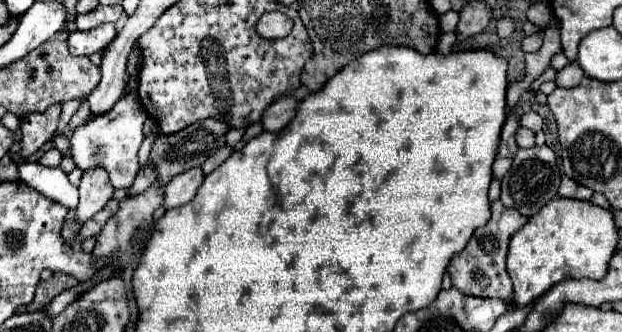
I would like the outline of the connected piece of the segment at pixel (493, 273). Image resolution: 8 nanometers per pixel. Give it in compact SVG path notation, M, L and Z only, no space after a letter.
M500 201L492 203L492 217L486 225L478 227L472 235L472 239L468 241L468 245L464 247L462 253L454 255L448 267L448 273L452 277L452 283L458 291L462 291L464 295L472 295L472 297L496 297L502 301L508 301L508 305L512 303L512 283L506 271L506 255L508 255L508 243L510 237L526 223L528 219L522 217L518 211L504 207Z

